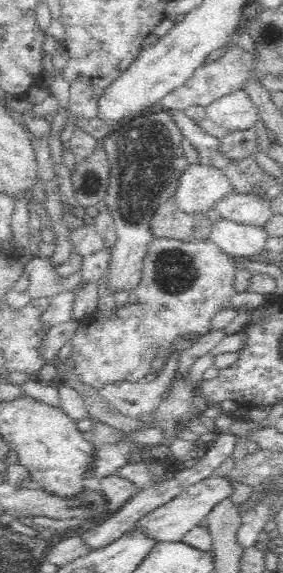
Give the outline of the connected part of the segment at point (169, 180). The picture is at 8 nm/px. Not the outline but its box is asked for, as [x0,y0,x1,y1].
[101,110,190,295]

